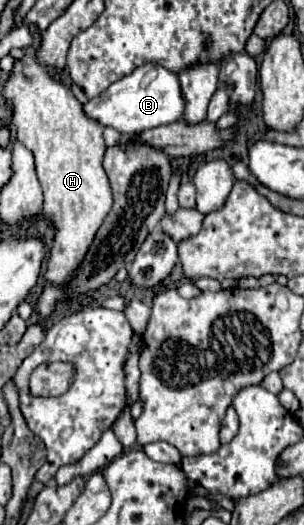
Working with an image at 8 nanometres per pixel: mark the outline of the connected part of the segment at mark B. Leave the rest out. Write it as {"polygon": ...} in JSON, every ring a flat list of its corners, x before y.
{"polygon":[[144,64,132,74,116,80,100,96,84,104,84,114,102,126,112,126,120,134,134,134,160,124,178,122,182,118,184,100,178,86,178,76,158,64]]}

